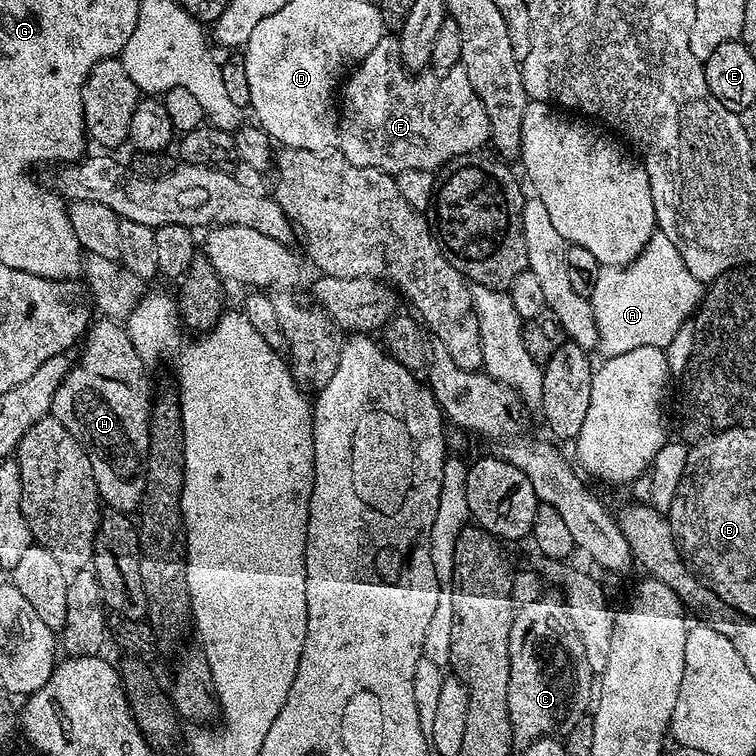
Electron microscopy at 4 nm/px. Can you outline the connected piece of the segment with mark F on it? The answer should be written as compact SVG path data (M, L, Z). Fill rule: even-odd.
M386 34L366 54L366 58L351 69L352 76L343 81L342 99L338 104L340 139L338 151L354 166L377 168L389 174L404 171L439 170L456 156L467 152L479 152L489 143L492 131L490 118L466 78L462 67L449 68L443 74L436 70L424 70L417 80L411 80L400 60L400 42L395 35Z

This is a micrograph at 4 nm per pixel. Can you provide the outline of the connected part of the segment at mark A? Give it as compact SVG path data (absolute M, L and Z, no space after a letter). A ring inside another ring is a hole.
M659 230L652 233L650 242L634 258L632 263L625 264L622 268L601 267L598 274L598 286L594 286L591 296L592 313L598 326L600 342L599 351L604 351L605 357L626 354L626 350L638 350L638 346L654 346L667 349L668 343L680 332L680 327L688 320L688 315L700 304L700 295L704 292L705 285L682 262L674 242L666 238L666 234Z

